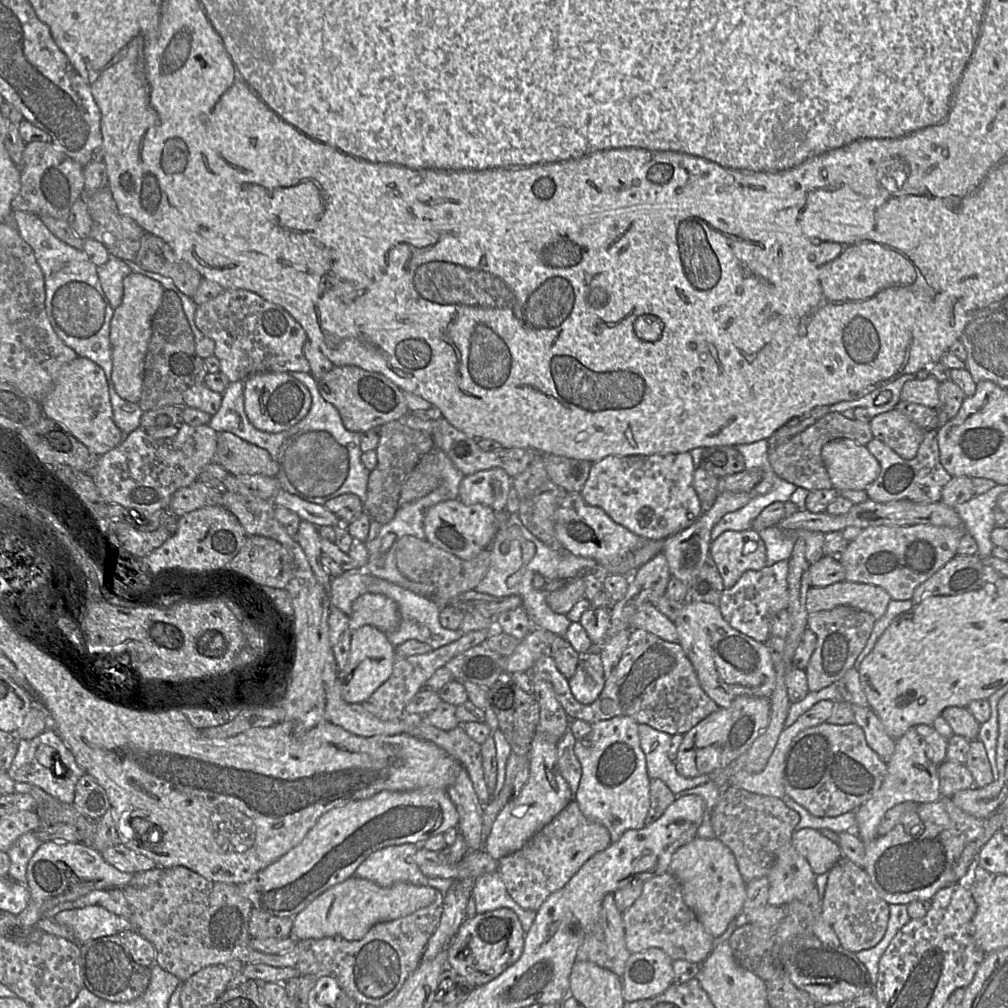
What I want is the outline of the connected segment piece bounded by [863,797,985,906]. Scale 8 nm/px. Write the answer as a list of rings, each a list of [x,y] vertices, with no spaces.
[[[941,797],[932,803],[921,803],[917,814],[922,827],[912,826],[907,833],[901,824],[897,824],[888,833],[865,843],[863,869],[870,877],[879,896],[890,904],[909,905],[912,902],[931,900],[942,888],[954,883],[953,867],[967,844],[974,841],[982,832],[984,820],[974,817],[959,807],[950,798]]]

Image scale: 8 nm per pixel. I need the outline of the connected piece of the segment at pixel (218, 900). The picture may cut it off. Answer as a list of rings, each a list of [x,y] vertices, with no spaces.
[[[177,866],[165,869],[162,877],[153,884],[146,887],[126,886],[123,893],[131,910],[128,920],[132,930],[153,944],[156,950],[155,963],[182,982],[204,967],[224,966],[230,960],[239,960],[243,964],[296,967],[297,945],[292,950],[280,954],[264,954],[252,948],[249,920],[253,906],[236,884],[207,880],[186,867]]]

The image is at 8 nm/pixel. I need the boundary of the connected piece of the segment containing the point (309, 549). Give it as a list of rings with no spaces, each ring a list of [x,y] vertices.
[[[302,520],[294,539],[305,552],[305,555],[318,581],[325,586],[328,586],[333,577],[327,575],[320,564],[320,559],[323,553],[321,544],[322,538],[319,535],[318,527],[311,522]]]

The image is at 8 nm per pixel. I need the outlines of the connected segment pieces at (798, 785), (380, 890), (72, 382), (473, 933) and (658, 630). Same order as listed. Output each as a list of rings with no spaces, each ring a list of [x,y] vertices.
[[[824,722],[801,731],[792,740],[783,771],[785,795],[813,816],[836,817],[856,811],[877,792],[887,765],[869,747],[860,726]]]
[[[353,876],[323,892],[293,917],[293,927],[290,936],[298,941],[305,939],[322,939],[335,935],[348,941],[360,940],[372,926],[380,922],[396,920],[429,906],[436,899],[437,891],[438,890],[432,887],[417,886],[410,883],[397,883],[391,887],[380,887],[370,880]]]
[[[76,357],[60,369],[50,393],[40,402],[43,416],[66,427],[90,451],[102,456],[126,437],[113,420],[108,383],[103,369],[85,357]]]
[[[509,908],[466,917],[447,945],[447,961],[450,970],[457,975],[467,989],[480,987],[515,963],[521,956],[525,931],[516,913]]]
[[[650,602],[644,603],[633,615],[630,627],[643,629],[671,643],[679,643],[675,623],[663,615]]]

